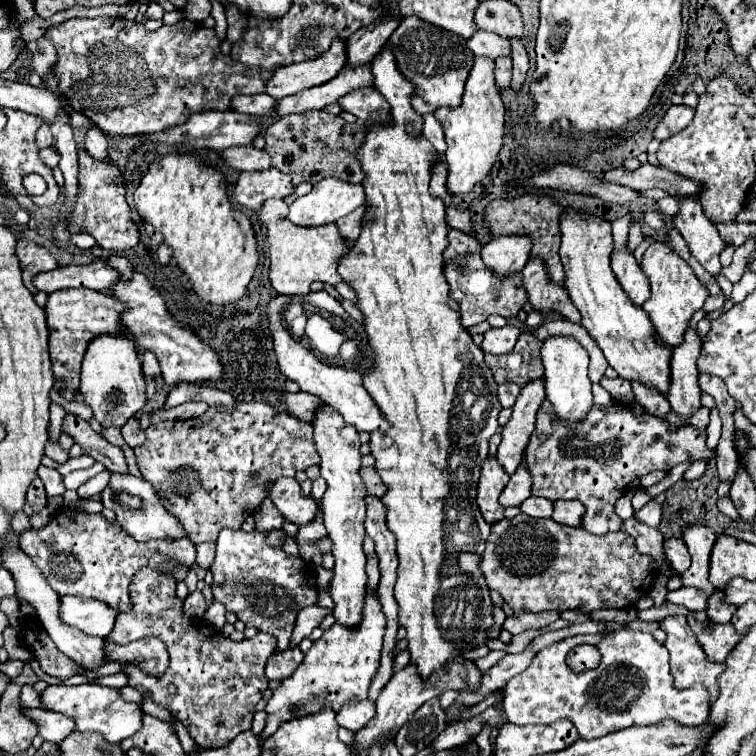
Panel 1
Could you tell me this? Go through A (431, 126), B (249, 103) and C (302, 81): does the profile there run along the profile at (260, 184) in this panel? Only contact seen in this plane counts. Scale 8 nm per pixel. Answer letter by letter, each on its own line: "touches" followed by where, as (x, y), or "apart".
A: apart
B: apart
C: apart

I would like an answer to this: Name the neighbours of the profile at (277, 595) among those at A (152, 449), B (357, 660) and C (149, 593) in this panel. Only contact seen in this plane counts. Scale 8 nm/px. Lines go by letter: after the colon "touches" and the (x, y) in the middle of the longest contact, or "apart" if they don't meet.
A: touches (224, 529)
B: apart
C: touches (271, 635)

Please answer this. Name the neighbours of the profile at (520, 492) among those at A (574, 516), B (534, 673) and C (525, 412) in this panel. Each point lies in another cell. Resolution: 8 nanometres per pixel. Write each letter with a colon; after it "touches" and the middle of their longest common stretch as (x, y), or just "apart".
A: apart
B: apart
C: touches (517, 468)

